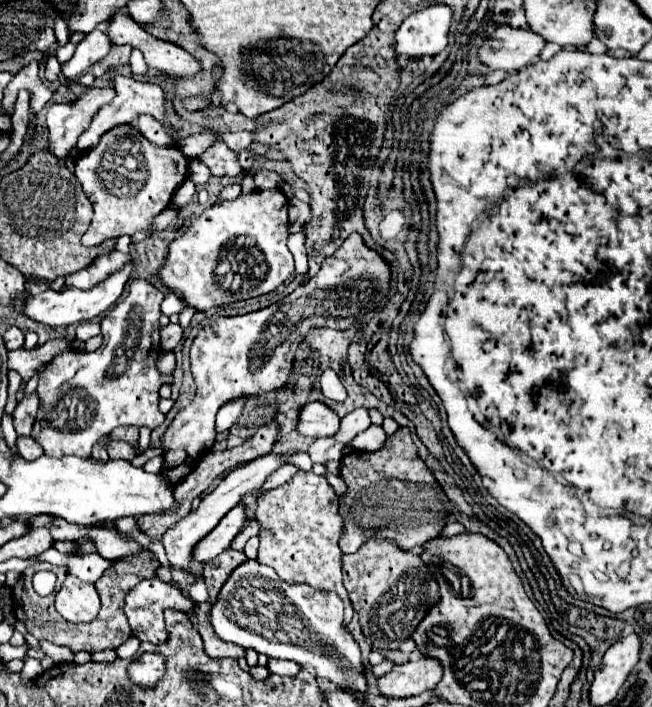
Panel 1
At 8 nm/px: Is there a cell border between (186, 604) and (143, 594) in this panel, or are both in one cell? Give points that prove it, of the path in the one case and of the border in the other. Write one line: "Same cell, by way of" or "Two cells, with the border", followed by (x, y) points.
Same cell, by way of (172, 598)

